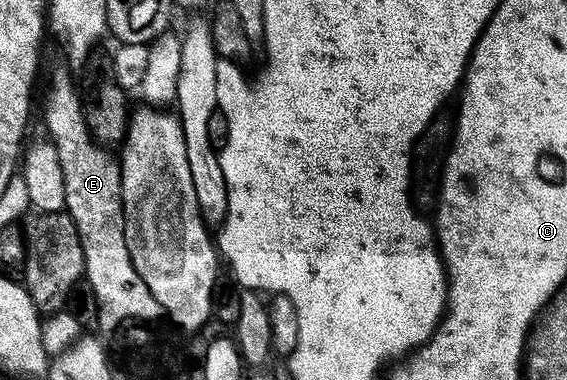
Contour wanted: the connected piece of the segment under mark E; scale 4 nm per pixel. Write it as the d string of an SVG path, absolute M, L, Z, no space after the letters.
M58 70L46 94L46 130L56 152L60 152L60 168L64 168L65 209L70 210L69 221L78 235L82 255L86 257L85 281L90 281L94 298L98 301L98 326L104 333L118 330L129 318L143 318L150 322L163 317L162 306L148 292L148 284L140 280L128 256L124 240L122 215L122 167L107 147L95 142L82 111L79 91L70 83L64 71Z

